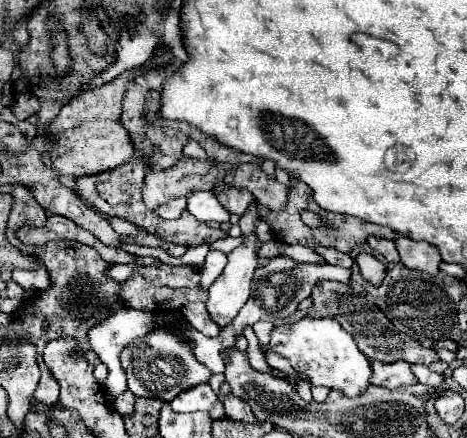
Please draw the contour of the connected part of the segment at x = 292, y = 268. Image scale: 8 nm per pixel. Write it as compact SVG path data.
M275 256L271 258L265 266L259 266L255 270L255 276L251 280L251 298L247 300L247 304L239 310L239 314L233 318L231 324L227 324L225 328L221 328L217 338L207 338L201 332L197 332L193 326L183 324L183 334L189 338L193 354L199 358L199 362L203 362L213 374L221 374L225 370L223 360L219 356L219 350L223 348L231 348L235 346L235 342L243 336L243 330L247 326L253 326L259 320L269 320L275 322L277 318L289 316L297 310L297 304L305 298L309 298L311 288L315 286L317 280L337 280L337 282L349 282L351 280L351 270L347 268L339 268L339 266L317 266L317 264L299 264L287 256Z

